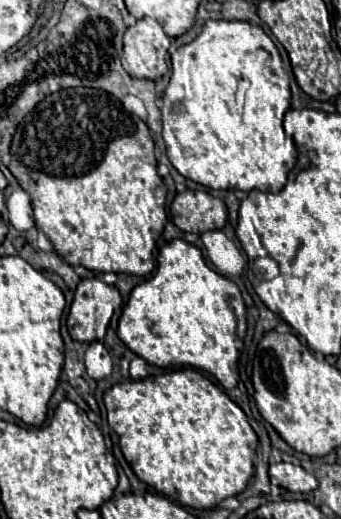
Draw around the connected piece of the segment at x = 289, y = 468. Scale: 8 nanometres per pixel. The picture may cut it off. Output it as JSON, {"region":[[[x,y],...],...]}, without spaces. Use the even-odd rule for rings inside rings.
{"region":[[[277,463],[271,467],[271,477],[277,479],[279,487],[293,491],[293,493],[309,493],[313,489],[317,489],[317,479],[307,473],[303,467],[299,465],[291,465],[291,463]]]}

